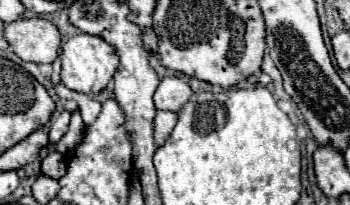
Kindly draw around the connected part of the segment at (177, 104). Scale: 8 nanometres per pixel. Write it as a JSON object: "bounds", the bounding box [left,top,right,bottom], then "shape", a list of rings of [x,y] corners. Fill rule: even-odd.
{"bounds":[153,77,193,113],"shape":[[[165,77],[161,79],[153,99],[157,109],[177,113],[191,97],[193,97],[193,91],[185,81],[181,81],[179,77]]]}

